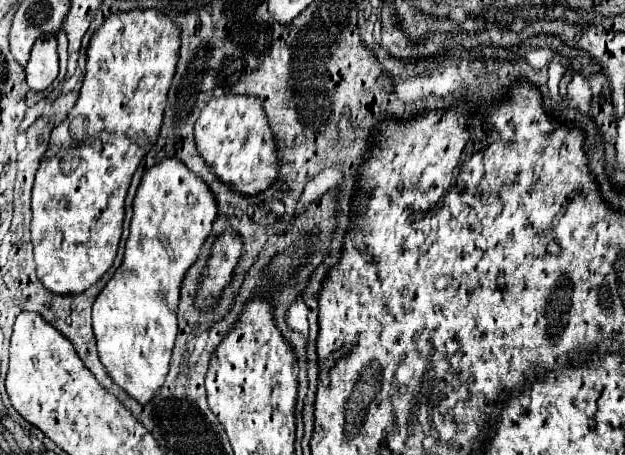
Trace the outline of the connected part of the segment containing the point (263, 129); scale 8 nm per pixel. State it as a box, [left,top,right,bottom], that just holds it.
[194,94,280,196]

